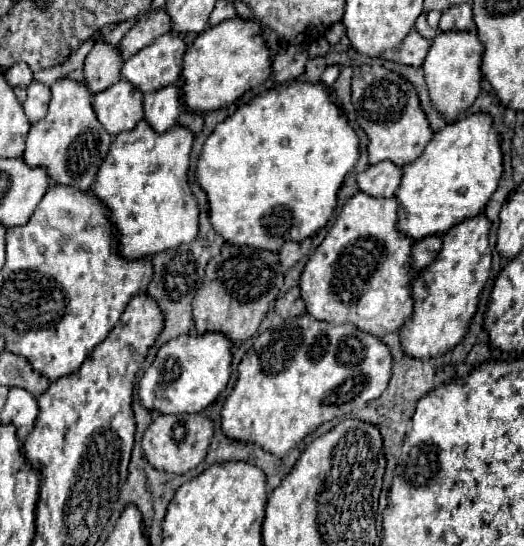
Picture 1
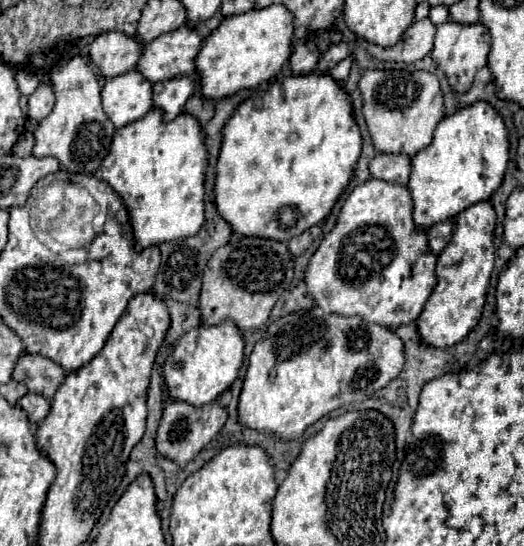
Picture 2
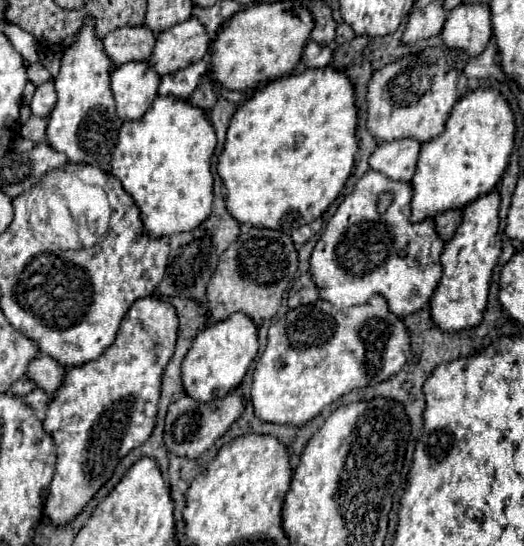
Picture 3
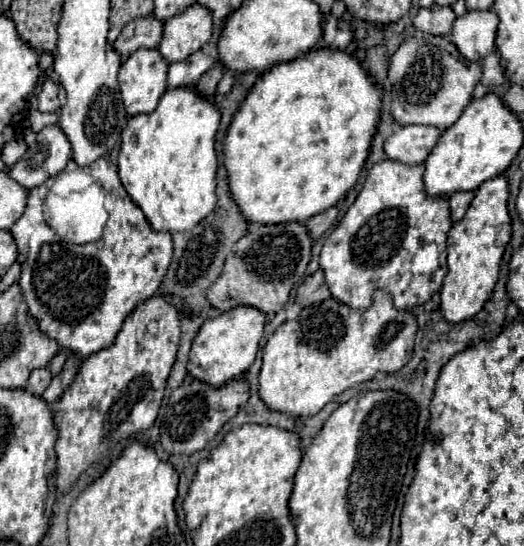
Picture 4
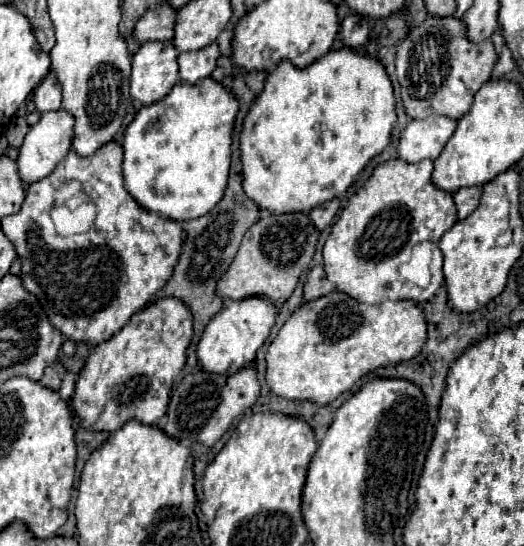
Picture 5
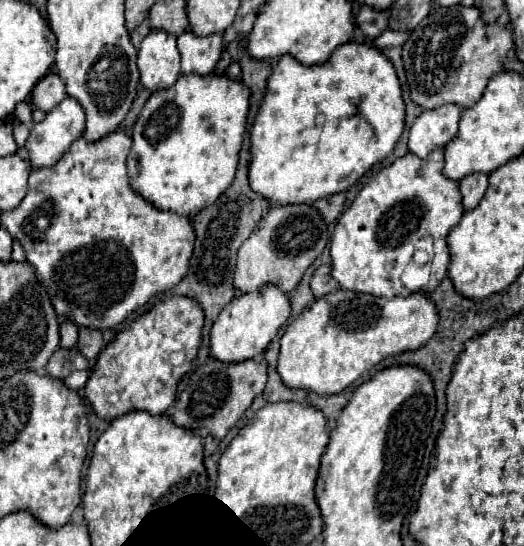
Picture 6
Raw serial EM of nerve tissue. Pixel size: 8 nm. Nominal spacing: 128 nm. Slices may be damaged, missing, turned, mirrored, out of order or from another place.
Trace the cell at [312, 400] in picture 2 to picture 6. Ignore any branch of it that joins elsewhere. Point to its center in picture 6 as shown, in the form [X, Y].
[339, 336]

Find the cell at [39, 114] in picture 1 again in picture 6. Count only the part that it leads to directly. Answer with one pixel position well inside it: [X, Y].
[51, 91]

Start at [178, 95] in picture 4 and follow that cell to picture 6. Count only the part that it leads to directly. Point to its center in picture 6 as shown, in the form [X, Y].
[186, 145]

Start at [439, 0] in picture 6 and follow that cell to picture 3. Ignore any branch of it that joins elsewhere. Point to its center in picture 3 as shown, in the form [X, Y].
[421, 24]

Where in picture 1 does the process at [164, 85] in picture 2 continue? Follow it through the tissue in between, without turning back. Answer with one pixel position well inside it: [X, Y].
[161, 109]

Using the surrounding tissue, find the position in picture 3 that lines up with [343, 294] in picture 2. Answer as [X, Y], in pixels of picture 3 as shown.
[340, 291]

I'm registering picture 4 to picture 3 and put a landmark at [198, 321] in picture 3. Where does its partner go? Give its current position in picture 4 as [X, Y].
[194, 318]

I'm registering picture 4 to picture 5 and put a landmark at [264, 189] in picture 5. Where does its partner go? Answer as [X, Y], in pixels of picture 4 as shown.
[262, 192]

